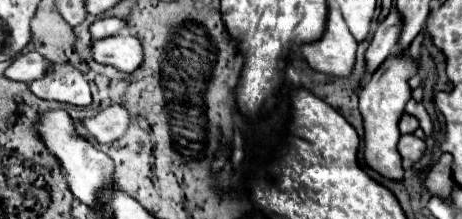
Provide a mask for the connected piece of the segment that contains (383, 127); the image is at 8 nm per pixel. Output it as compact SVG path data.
M409 49L397 51L379 65L379 69L371 75L371 79L361 87L359 93L359 111L365 121L365 163L391 179L403 177L401 155L397 151L397 143L401 137L399 119L405 113L407 101L411 99L409 79L417 75L419 69L421 69L421 61L413 59Z

